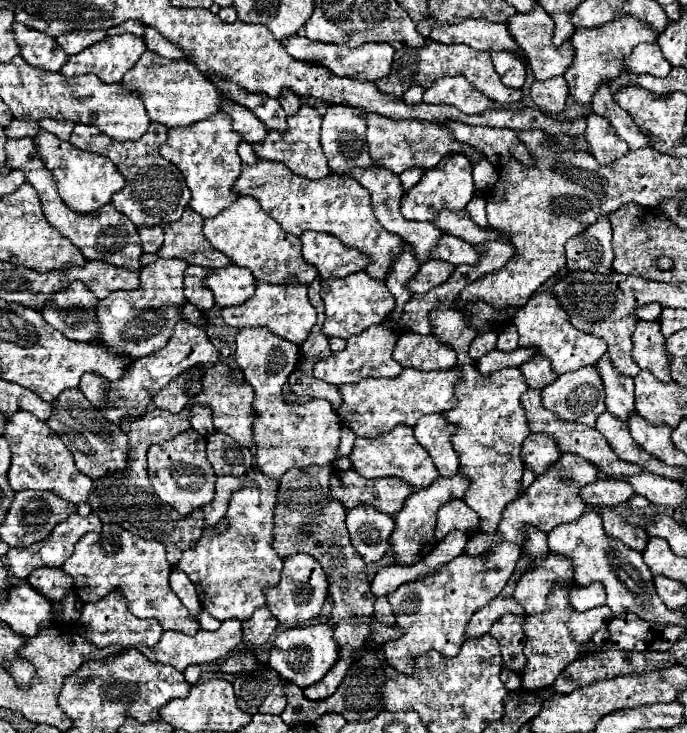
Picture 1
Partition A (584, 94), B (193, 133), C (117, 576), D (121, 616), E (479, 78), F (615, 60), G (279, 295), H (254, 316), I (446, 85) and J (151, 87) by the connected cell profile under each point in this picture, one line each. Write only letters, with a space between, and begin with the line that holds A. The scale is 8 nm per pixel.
A F
B
C
D
E
G H
I
J

